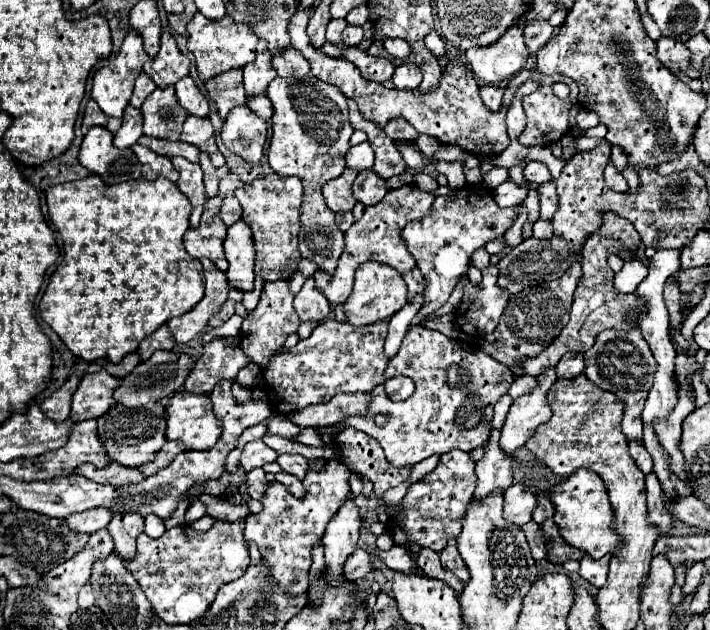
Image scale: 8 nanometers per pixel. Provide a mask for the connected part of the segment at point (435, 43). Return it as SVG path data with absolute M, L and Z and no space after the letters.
M430 32L426 38L424 38L424 44L428 46L428 50L434 54L434 56L442 56L446 50L444 50L444 40L436 34L436 32Z

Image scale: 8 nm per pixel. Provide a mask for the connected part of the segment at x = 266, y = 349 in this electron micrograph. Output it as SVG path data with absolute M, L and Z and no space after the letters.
M278 280L278 282L270 282L264 284L262 290L262 298L258 302L258 306L254 308L254 312L242 322L242 330L240 330L240 348L244 350L244 354L256 362L258 366L266 366L268 360L284 346L286 338L298 330L300 320L292 308L292 292L288 288L286 280Z

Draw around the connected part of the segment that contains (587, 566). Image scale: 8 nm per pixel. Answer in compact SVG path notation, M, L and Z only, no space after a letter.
M612 554L600 558L600 560L594 560L592 556L584 556L580 560L580 576L584 580L588 580L592 586L600 588L604 582L606 582L606 574L608 574L608 562L610 562Z

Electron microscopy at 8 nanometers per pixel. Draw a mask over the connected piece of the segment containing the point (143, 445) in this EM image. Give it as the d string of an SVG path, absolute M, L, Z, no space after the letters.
M148 402L138 408L114 406L106 414L102 414L98 418L98 438L108 452L108 458L128 468L136 468L138 464L152 460L154 452L158 452L166 442L164 440L164 408L166 408L164 402Z

